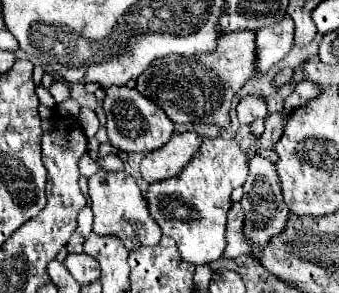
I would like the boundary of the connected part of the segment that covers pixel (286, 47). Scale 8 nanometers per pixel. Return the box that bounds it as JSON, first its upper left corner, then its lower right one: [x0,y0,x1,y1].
[255,16,293,76]

